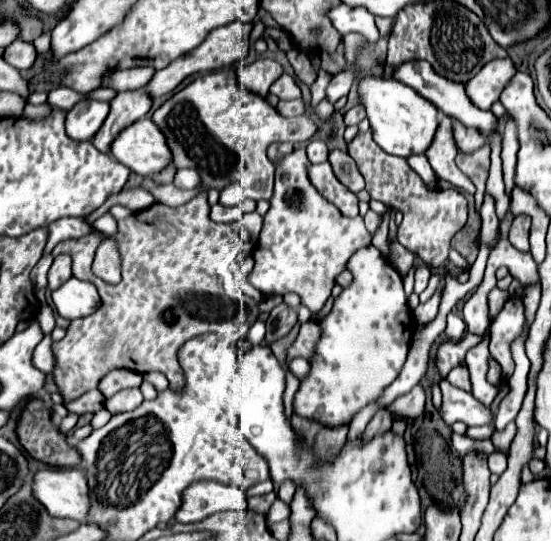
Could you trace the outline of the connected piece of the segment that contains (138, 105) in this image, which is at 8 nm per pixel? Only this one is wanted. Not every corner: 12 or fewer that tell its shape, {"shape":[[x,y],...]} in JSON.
{"shape":[[121,91],[111,113],[93,137],[101,153],[111,151],[117,135],[143,119],[151,97],[141,91]]}

